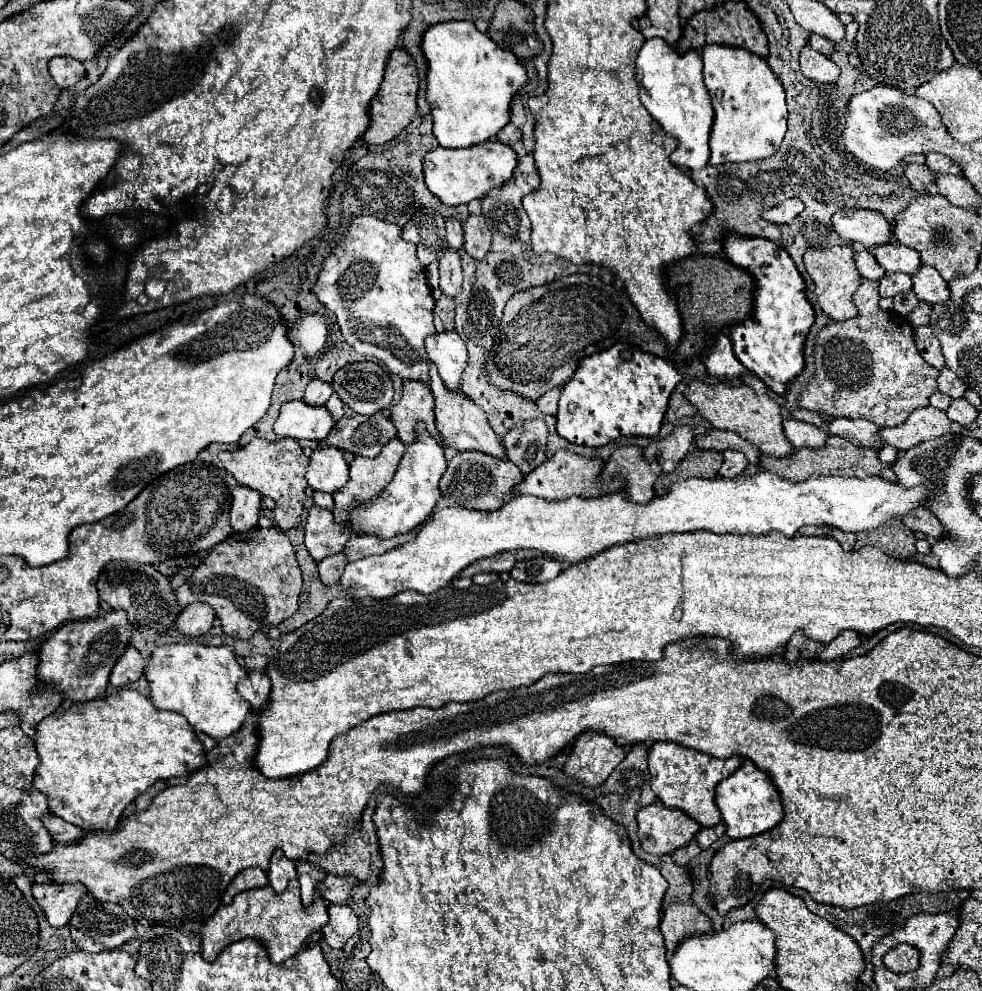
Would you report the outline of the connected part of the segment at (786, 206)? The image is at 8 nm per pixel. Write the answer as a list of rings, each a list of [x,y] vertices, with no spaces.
[[[791,198],[791,200],[785,200],[785,202],[773,206],[771,210],[765,210],[763,220],[773,222],[773,224],[789,224],[801,212],[803,212],[803,202],[799,198]]]

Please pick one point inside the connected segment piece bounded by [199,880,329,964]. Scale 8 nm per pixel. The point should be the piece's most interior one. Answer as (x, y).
(280, 921)

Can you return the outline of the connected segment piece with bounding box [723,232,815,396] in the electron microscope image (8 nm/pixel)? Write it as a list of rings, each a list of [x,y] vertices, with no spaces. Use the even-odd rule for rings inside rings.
[[[735,232],[723,234],[723,252],[731,264],[743,268],[755,280],[753,312],[743,322],[729,326],[729,338],[733,342],[735,356],[749,372],[753,372],[757,378],[761,378],[773,392],[783,396],[787,384],[803,370],[803,362],[805,362],[803,360],[803,342],[815,320],[815,312],[813,312],[809,300],[805,298],[805,282],[803,282],[799,270],[795,268],[795,262],[791,260],[791,256],[785,252],[785,248],[771,240],[747,238],[747,236],[741,236]]]

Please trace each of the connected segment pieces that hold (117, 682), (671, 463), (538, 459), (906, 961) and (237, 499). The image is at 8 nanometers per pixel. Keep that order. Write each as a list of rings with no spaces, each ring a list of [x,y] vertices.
[[[129,646],[125,650],[125,654],[117,660],[115,668],[111,670],[111,686],[115,688],[121,688],[125,684],[131,684],[135,680],[139,680],[143,676],[143,668],[145,668],[145,660],[141,656],[141,652],[133,646]]]
[[[677,426],[669,436],[653,442],[645,448],[647,460],[657,460],[665,474],[673,472],[675,466],[685,458],[685,454],[691,450],[693,444],[693,430],[689,426]]]
[[[543,420],[519,422],[519,426],[503,436],[503,444],[507,450],[507,458],[523,474],[527,474],[547,460],[547,424]]]
[[[899,944],[883,956],[883,964],[897,974],[913,972],[919,966],[919,952],[909,944]]]
[[[237,486],[233,488],[233,504],[231,504],[231,526],[237,532],[245,532],[257,526],[259,510],[261,510],[261,494],[247,488],[247,486]]]

